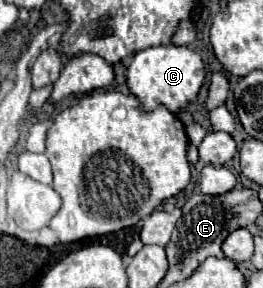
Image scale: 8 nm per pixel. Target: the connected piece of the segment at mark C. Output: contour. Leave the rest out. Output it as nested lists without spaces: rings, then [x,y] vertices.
[[[152,46],[140,50],[132,56],[132,62],[126,70],[126,84],[132,96],[140,100],[142,112],[152,112],[158,106],[168,108],[172,114],[180,114],[186,106],[198,96],[206,78],[202,58],[188,50],[186,46]]]

